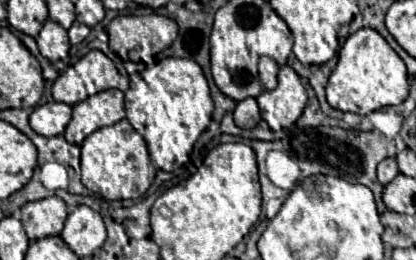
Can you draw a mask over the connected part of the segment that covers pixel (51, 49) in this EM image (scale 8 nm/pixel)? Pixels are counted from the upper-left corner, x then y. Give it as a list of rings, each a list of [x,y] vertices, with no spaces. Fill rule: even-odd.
[[[46,20],[42,32],[36,38],[40,54],[44,58],[48,58],[50,62],[56,60],[66,60],[68,58],[68,50],[70,50],[70,42],[68,42],[68,32],[56,24],[54,20]]]

